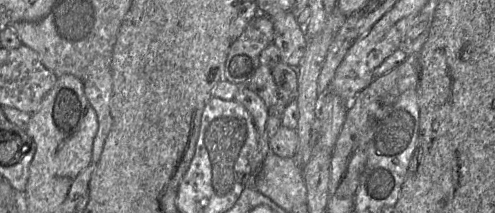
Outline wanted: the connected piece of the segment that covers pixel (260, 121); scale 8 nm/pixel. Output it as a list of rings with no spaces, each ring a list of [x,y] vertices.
[[[240,87],[234,100],[242,104],[253,117],[254,123],[258,130],[260,153],[263,162],[265,156],[270,152],[269,138],[266,136],[266,124],[268,120],[269,108],[255,92],[247,87]]]

